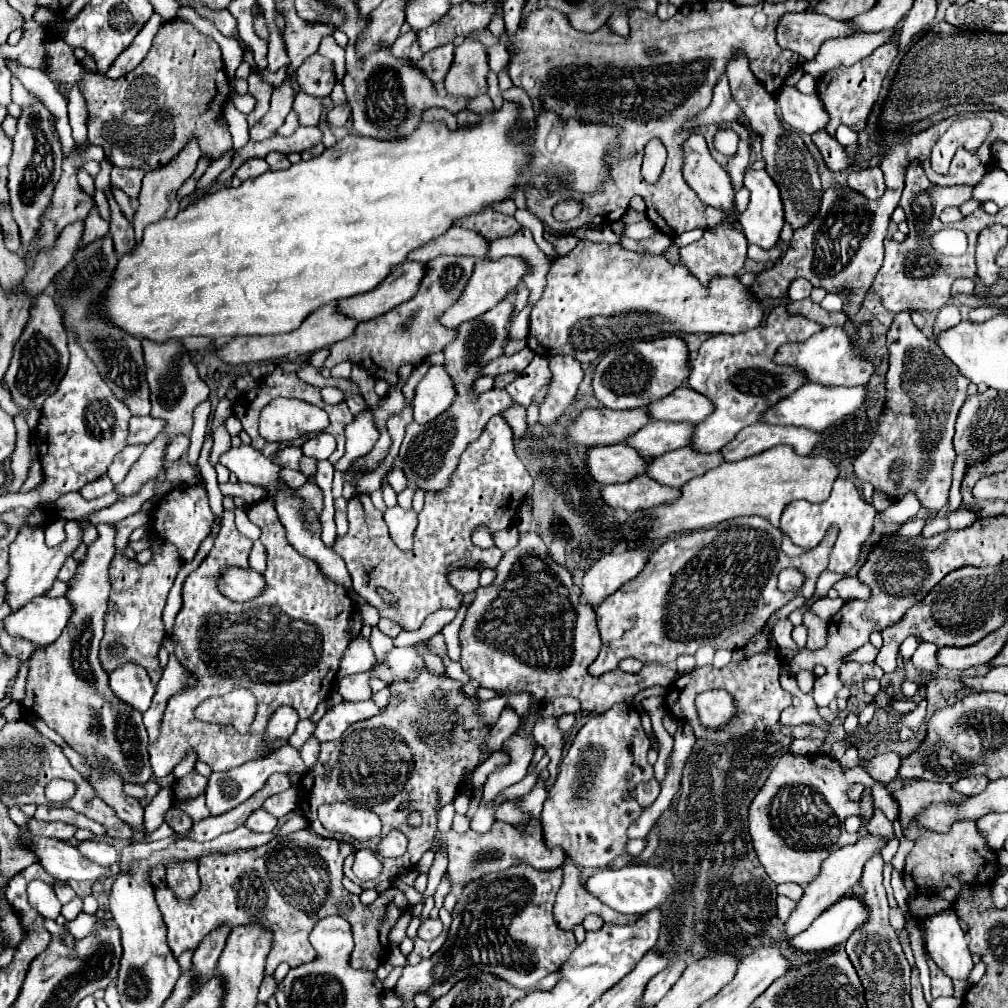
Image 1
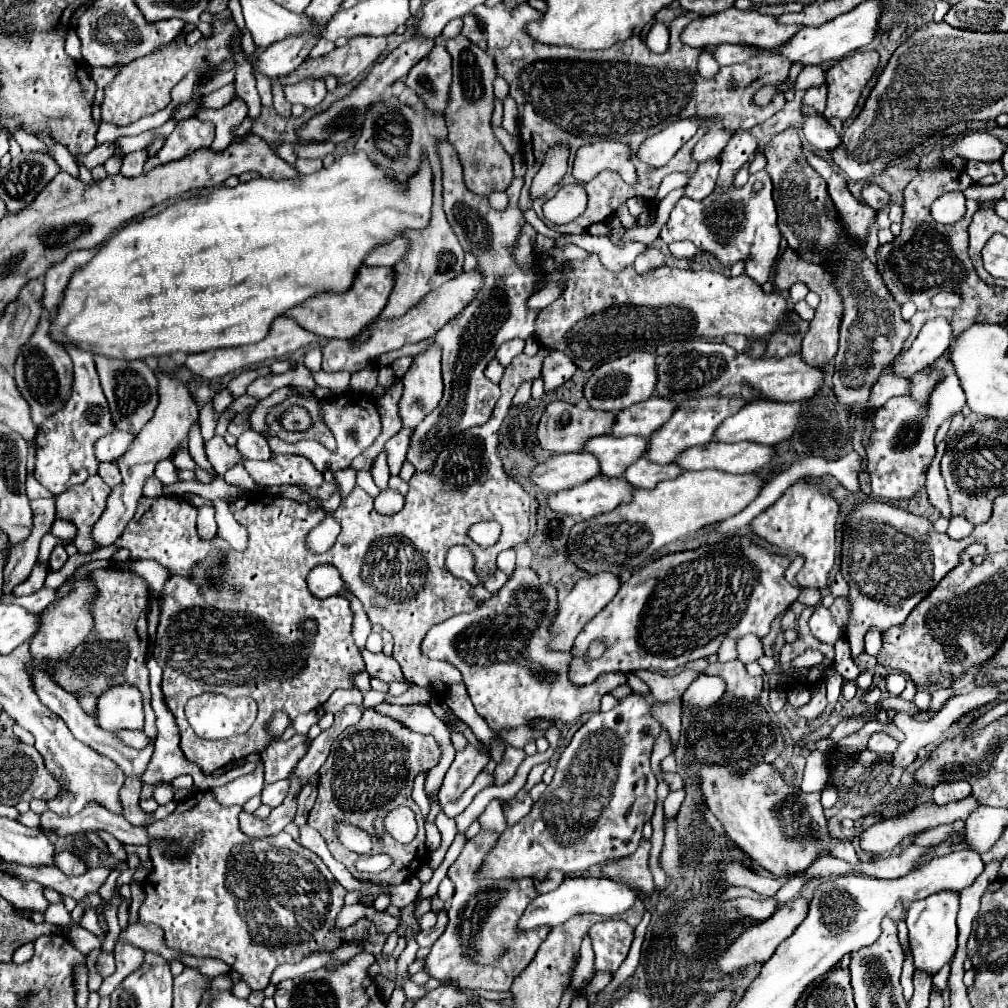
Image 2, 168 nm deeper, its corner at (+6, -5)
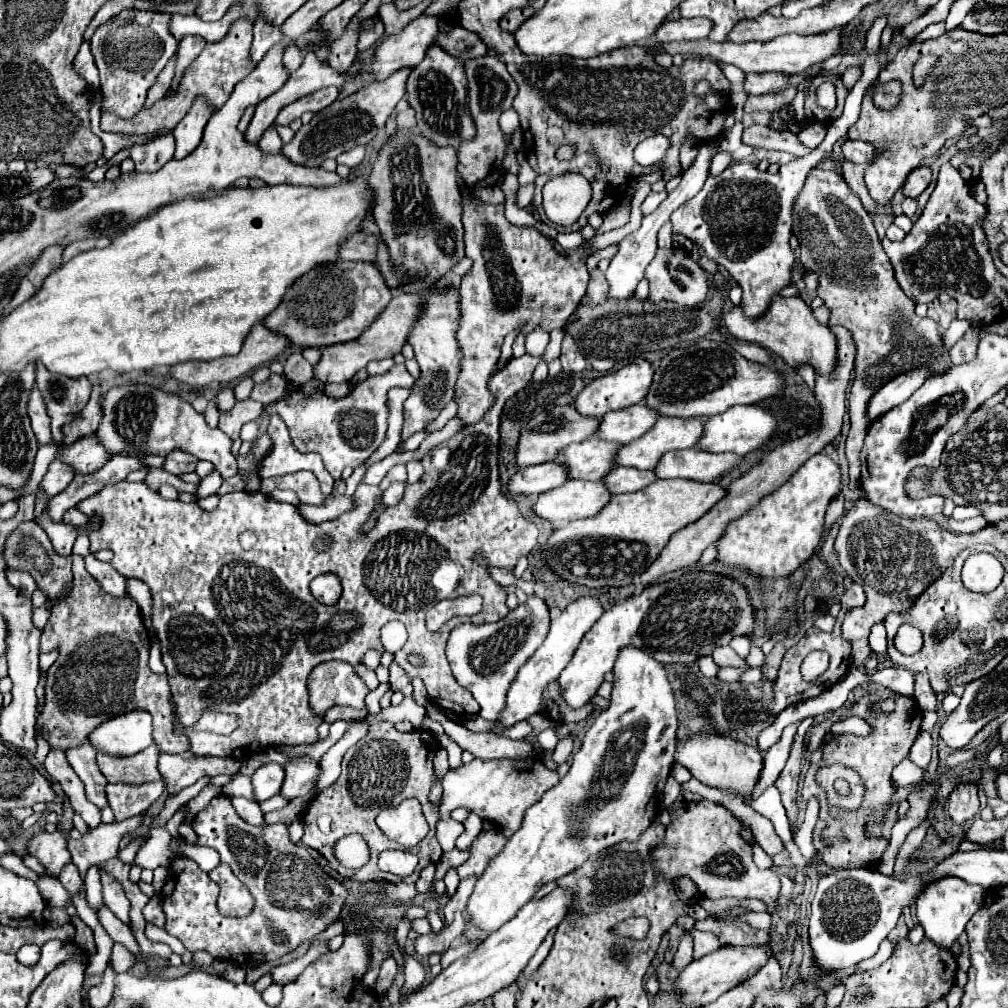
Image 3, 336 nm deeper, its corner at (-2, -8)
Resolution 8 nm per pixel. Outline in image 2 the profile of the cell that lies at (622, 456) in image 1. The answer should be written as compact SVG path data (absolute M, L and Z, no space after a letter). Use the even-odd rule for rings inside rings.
M564 453L554 455L546 463L538 465L530 479L544 491L558 493L562 489L576 487L580 483L586 483L600 473L600 463L590 453Z

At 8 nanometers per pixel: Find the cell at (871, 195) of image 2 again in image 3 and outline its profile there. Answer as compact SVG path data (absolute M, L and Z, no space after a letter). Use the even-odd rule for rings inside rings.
M920 166L916 170L910 172L910 176L906 178L906 184L904 184L904 196L912 196L912 198L918 198L930 184L932 180L932 168L930 166Z

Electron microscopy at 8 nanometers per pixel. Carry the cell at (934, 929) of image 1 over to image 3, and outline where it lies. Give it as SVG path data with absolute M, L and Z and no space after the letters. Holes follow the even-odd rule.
M942 876L942 878L930 882L918 894L918 898L914 902L918 922L924 926L924 932L926 932L928 938L938 942L938 946L950 948L952 942L960 938L968 920L974 916L974 912L982 908L984 894L986 894L986 890L978 884L968 884L968 882L964 882L962 878L956 878L956 876Z

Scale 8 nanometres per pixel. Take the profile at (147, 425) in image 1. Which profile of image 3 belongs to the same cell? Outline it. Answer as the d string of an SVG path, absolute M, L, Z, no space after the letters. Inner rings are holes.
M84 436L82 440L76 440L70 446L58 446L54 458L68 464L74 474L92 474L110 460L96 436Z

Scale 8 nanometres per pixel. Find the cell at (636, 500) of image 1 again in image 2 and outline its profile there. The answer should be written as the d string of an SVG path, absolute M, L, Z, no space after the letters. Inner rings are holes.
M598 475L590 483L558 491L548 497L550 509L566 513L576 521L586 521L590 517L614 511L622 503L630 503L634 487L622 477Z

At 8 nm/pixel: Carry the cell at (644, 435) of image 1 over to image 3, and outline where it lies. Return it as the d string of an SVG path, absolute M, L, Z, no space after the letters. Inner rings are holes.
M588 438L578 444L570 444L562 448L554 462L568 470L568 478L582 480L602 480L614 466L614 450L622 444L602 442L600 438Z

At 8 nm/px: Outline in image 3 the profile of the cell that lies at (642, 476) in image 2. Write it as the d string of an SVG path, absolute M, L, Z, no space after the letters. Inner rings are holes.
M614 466L604 478L604 486L610 490L610 494L622 494L622 492L634 492L642 490L650 482L654 482L654 474L650 470L634 470L624 466Z

